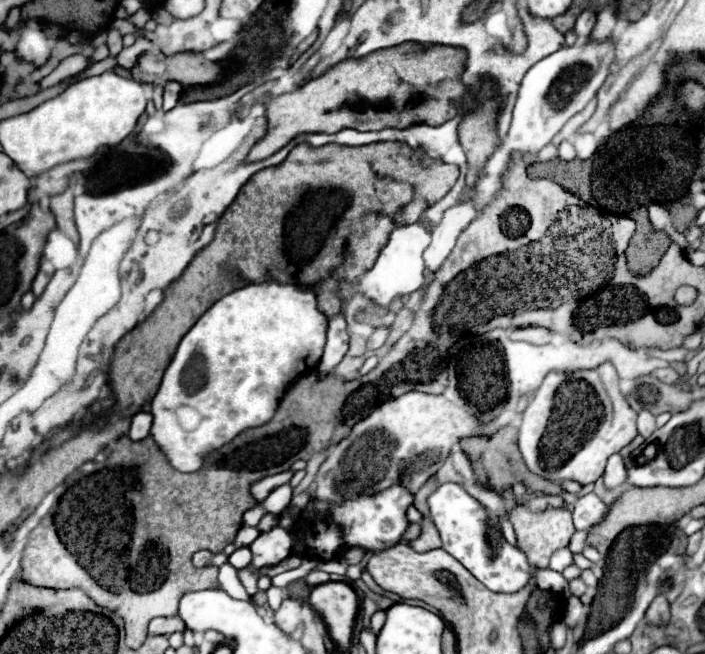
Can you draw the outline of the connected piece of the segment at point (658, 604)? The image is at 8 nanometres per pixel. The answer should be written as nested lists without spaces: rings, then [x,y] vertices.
[[[658,595],[652,601],[650,609],[646,611],[646,623],[648,625],[666,625],[668,619],[670,619],[670,605],[664,599],[664,595]]]

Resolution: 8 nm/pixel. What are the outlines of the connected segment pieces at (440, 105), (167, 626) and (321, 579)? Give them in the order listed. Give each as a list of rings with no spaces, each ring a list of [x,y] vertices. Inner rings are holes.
[[[402,43],[390,49],[378,49],[360,59],[346,59],[336,67],[332,67],[322,77],[312,79],[306,85],[298,87],[296,91],[268,99],[268,105],[266,105],[268,133],[262,141],[258,141],[252,147],[248,161],[260,161],[274,155],[276,151],[280,151],[284,145],[288,145],[294,137],[302,133],[336,133],[346,127],[358,129],[358,131],[374,131],[384,127],[402,129],[402,127],[410,127],[412,123],[442,125],[444,121],[452,119],[458,113],[462,95],[466,93],[466,87],[460,83],[464,59],[466,59],[466,53],[462,49],[440,47],[440,45],[432,49],[422,49],[416,43]]]
[[[158,617],[150,621],[148,635],[172,635],[176,631],[184,631],[186,625],[180,617]]]
[[[310,571],[308,575],[306,575],[306,585],[310,585],[310,587],[316,587],[316,585],[322,585],[322,583],[328,583],[330,581],[330,575],[328,573],[324,573],[324,571]]]

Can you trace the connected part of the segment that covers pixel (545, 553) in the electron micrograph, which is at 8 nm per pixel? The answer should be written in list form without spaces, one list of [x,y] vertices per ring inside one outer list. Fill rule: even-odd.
[[[516,505],[508,513],[508,517],[518,535],[518,547],[526,553],[528,561],[534,567],[548,567],[548,559],[552,557],[552,553],[562,547],[568,547],[572,535],[576,533],[576,527],[572,523],[572,513],[566,509],[548,509],[544,513],[532,513],[524,505]]]

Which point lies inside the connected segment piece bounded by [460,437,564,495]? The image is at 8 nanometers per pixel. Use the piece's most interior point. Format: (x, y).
(497, 472)

